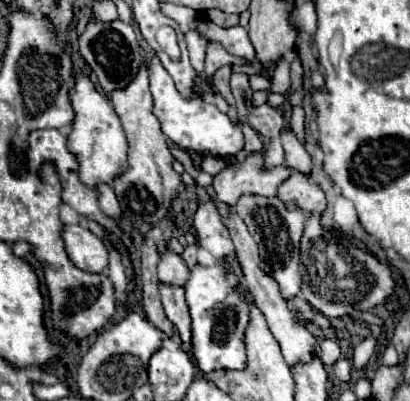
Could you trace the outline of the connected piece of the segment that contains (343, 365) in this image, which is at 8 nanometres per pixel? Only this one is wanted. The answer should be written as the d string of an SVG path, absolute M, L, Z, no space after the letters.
M339 358L333 364L333 374L339 382L349 382L351 380L351 370L353 370L353 366L351 366L351 360L347 360L347 358Z

